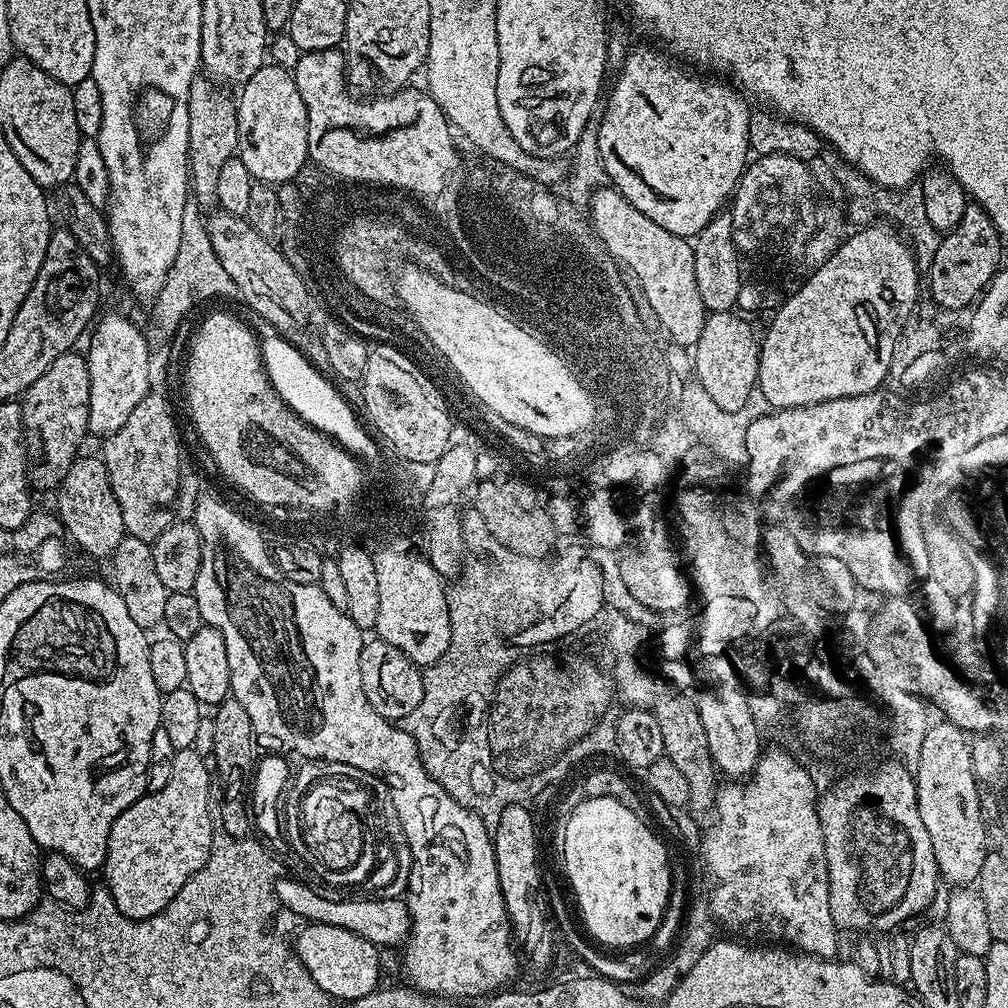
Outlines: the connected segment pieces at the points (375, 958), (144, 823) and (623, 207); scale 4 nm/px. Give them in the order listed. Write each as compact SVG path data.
M305 923L295 937L294 952L300 957L302 966L308 971L310 978L314 978L317 986L337 1002L362 998L375 992L381 983L381 949L350 930L342 930L342 926Z
M195 747L177 750L174 754L170 780L166 786L163 786L162 790L148 792L139 800L135 800L122 814L118 814L114 826L110 826L102 875L108 879L106 887L112 895L112 901L116 903L117 910L126 918L145 920L161 912L176 897L178 890L182 890L187 878L201 869L204 863L209 840L207 802L211 778L205 775L207 769L200 764L197 757Z
M600 192L594 203L596 203L596 208L594 209L590 205L590 209L596 211L596 224L600 229L601 236L608 241L612 252L615 252L616 256L620 256L622 260L627 260L628 264L632 264L632 268L644 281L644 292L650 301L652 314L666 328L667 334L670 334L676 343L683 346L694 346L702 334L706 309L698 294L698 282L694 278L692 244L683 236L670 234L670 230L662 230L662 226L658 226L658 222L650 222L650 218L646 218L646 214L642 214L642 210L634 210L634 206L630 206L630 202L626 202L626 198L621 192Z

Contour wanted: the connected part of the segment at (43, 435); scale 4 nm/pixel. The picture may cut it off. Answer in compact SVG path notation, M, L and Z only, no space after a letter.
M73 350L62 354L62 358L54 358L54 362L50 362L50 366L46 370L46 374L42 374L42 378L38 378L38 382L34 382L34 386L30 386L22 397L22 407L24 410L24 440L28 444L28 478L33 489L40 488L59 489L60 484L66 478L66 474L70 470L70 466L76 461L78 453L81 451L80 443L83 442L84 436L89 435L88 415L90 414L90 370L88 369L87 359L83 355L79 356L79 351Z

